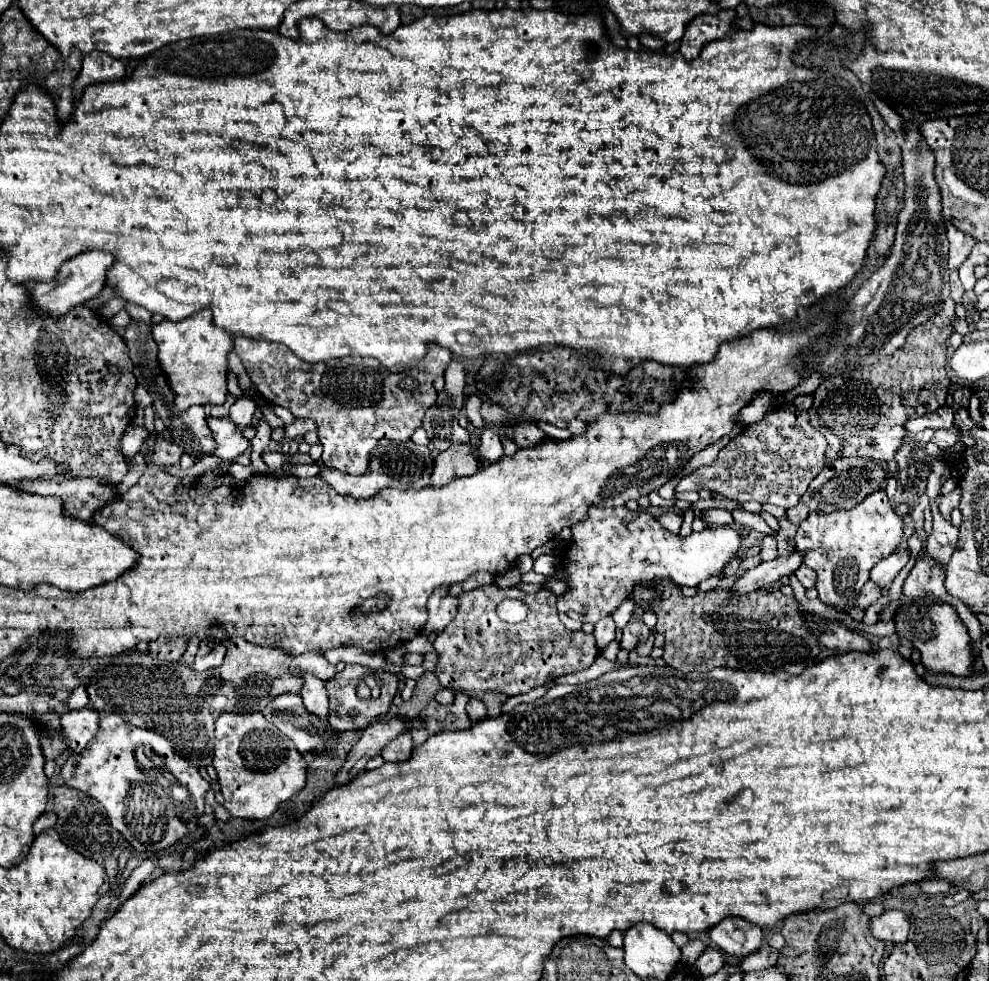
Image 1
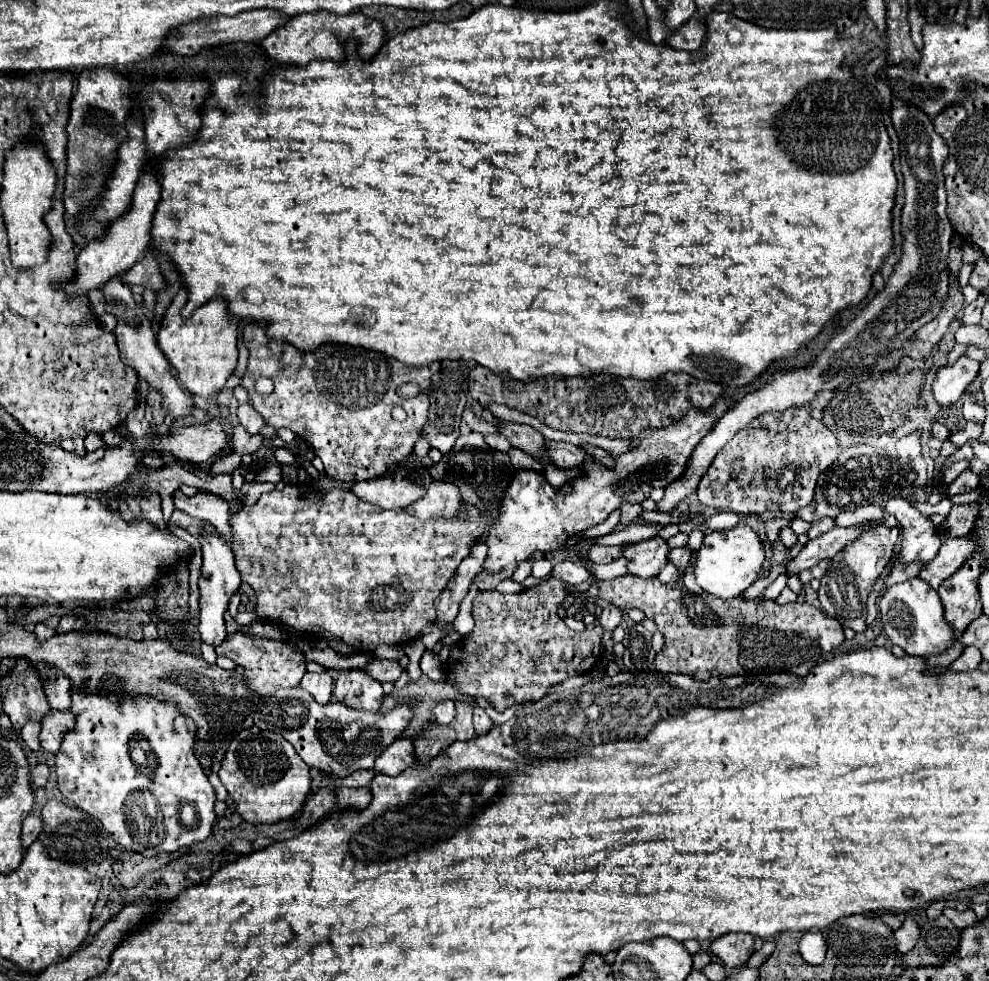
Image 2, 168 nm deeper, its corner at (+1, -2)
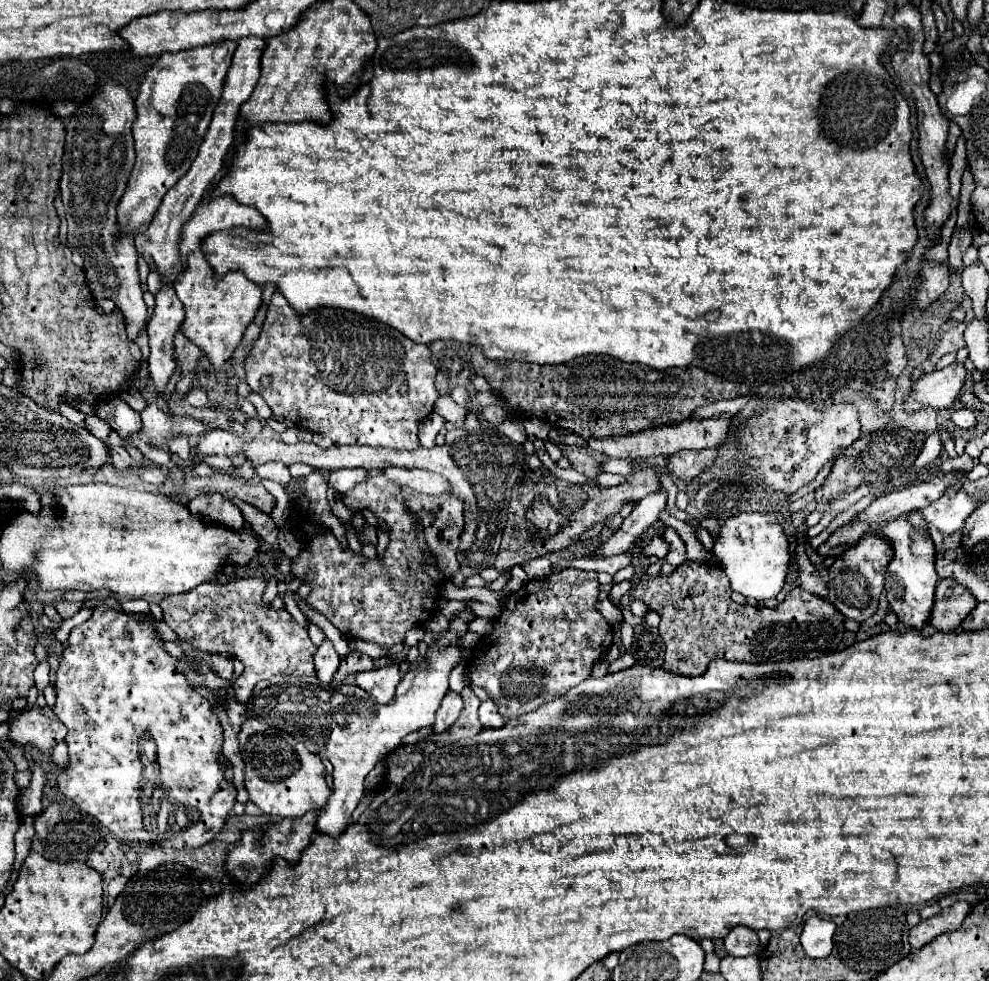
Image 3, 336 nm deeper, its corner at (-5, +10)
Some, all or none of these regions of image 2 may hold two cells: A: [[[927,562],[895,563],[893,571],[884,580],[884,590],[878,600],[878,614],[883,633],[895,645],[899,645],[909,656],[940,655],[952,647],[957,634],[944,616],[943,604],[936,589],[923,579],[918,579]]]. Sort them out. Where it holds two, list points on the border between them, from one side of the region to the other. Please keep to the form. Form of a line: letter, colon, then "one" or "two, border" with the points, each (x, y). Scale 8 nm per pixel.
A: two, border (917, 577), (914, 576), (897, 582), (884, 589)

